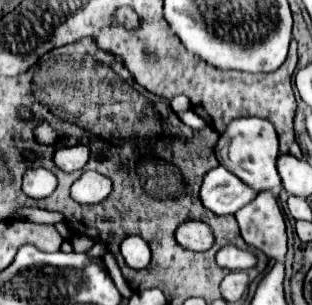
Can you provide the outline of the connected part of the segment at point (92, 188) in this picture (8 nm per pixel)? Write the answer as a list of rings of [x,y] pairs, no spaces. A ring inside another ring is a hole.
[[[86,170],[80,180],[71,186],[71,196],[76,202],[102,202],[104,198],[108,198],[112,192],[112,180],[98,174],[98,172],[90,172]]]

